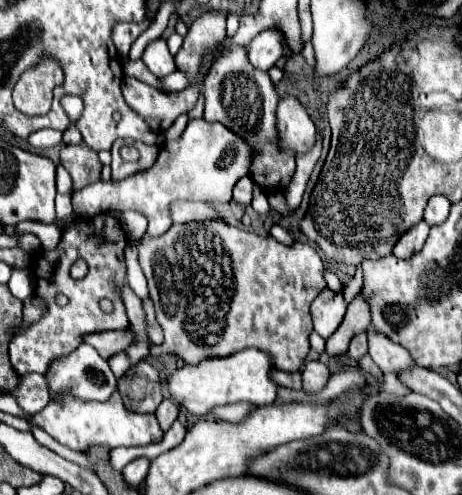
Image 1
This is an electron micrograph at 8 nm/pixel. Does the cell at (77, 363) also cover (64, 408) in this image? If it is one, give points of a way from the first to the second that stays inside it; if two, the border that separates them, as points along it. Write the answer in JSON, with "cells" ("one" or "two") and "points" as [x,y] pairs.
{"cells":"two","points":[[51,400],[67,395],[86,401],[106,402],[112,396],[112,393],[117,390]]}

